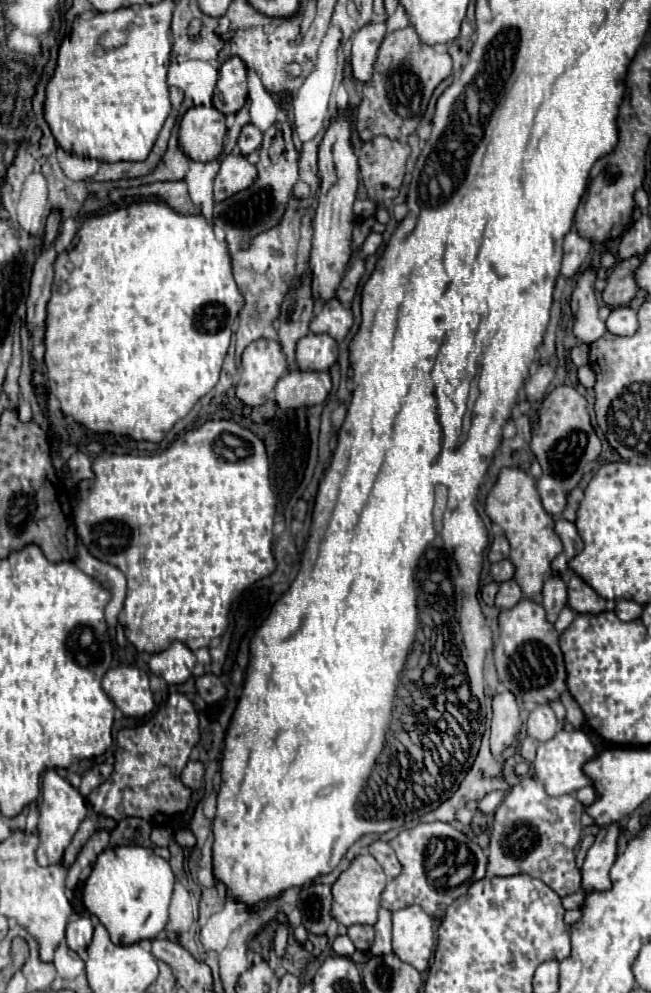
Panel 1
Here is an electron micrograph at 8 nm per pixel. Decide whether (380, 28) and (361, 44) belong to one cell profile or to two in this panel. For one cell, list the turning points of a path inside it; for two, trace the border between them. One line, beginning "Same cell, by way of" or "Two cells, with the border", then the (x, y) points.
Same cell, by way of (362, 40)

